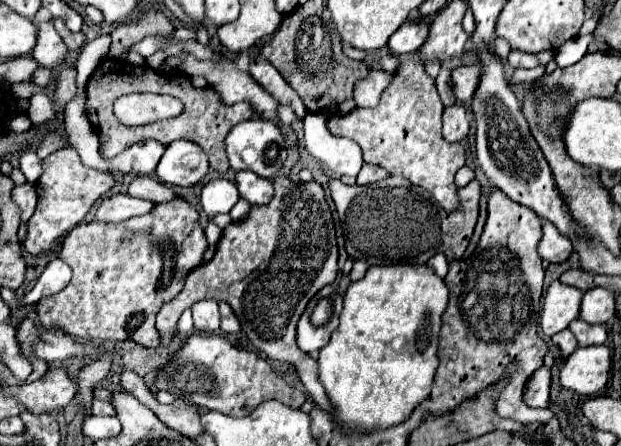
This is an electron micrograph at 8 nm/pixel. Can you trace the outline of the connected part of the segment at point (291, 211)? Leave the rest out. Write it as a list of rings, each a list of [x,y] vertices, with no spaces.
[[[279,175],[273,179],[273,187],[275,187],[275,195],[267,205],[253,205],[249,215],[243,221],[229,223],[223,229],[221,239],[217,241],[217,247],[215,247],[215,257],[209,263],[203,263],[203,267],[193,269],[185,279],[183,291],[173,301],[169,301],[161,307],[161,311],[157,315],[157,329],[161,333],[161,343],[167,345],[173,337],[173,331],[175,331],[175,325],[177,325],[181,313],[185,309],[191,309],[193,303],[197,303],[199,299],[205,299],[205,297],[213,297],[217,301],[227,301],[233,307],[247,337],[249,339],[267,339],[261,349],[266,357],[291,363],[295,367],[295,371],[299,373],[301,383],[305,385],[311,399],[325,411],[331,411],[333,405],[331,405],[323,385],[317,379],[317,361],[313,361],[305,351],[301,351],[297,347],[295,337],[297,337],[297,321],[299,321],[301,313],[305,311],[307,303],[311,301],[311,297],[325,285],[333,283],[337,277],[339,267],[337,267],[335,223],[331,217],[331,209],[323,197],[323,187],[317,181],[301,183],[301,181],[293,181],[285,175]]]

